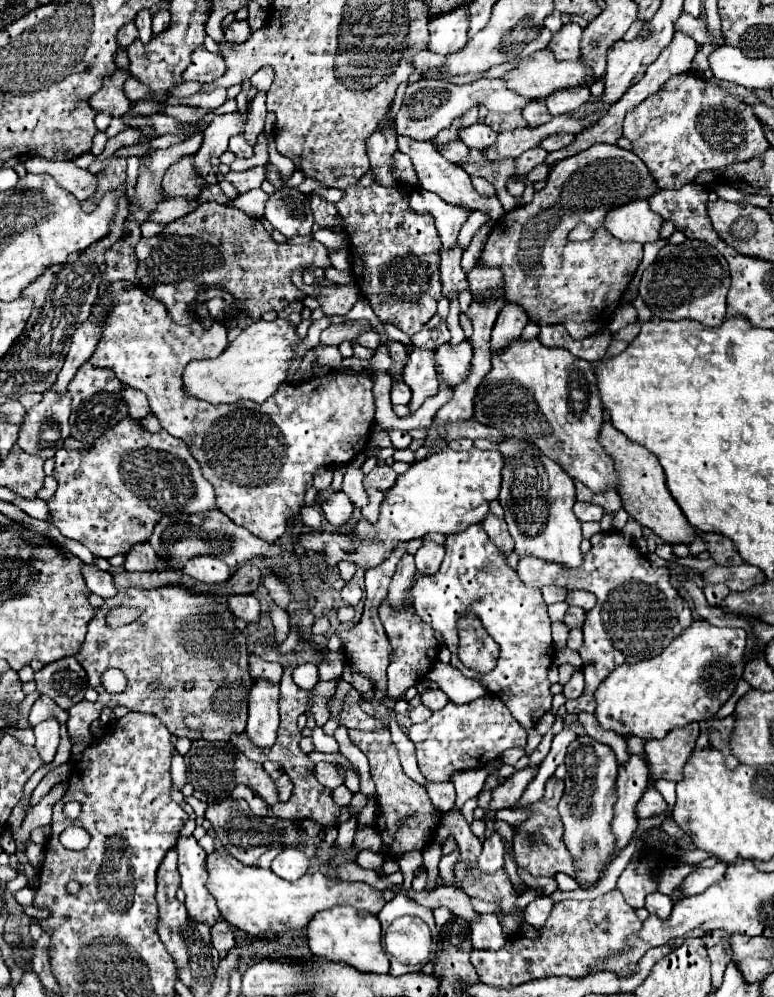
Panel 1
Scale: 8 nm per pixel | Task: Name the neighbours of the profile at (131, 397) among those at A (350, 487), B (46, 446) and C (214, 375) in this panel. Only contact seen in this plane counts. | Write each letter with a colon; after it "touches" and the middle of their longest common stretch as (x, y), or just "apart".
A: apart
B: apart
C: apart

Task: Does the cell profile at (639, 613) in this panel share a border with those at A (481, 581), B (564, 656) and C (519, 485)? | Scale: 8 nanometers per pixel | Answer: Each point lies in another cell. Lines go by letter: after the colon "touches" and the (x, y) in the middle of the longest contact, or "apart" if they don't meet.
A: touches (524, 582)
B: touches (581, 658)
C: touches (554, 561)

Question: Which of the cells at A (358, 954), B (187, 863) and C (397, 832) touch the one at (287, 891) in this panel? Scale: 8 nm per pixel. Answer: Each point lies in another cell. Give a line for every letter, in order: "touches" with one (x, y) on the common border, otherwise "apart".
A: touches (340, 905)
B: touches (209, 889)
C: apart

